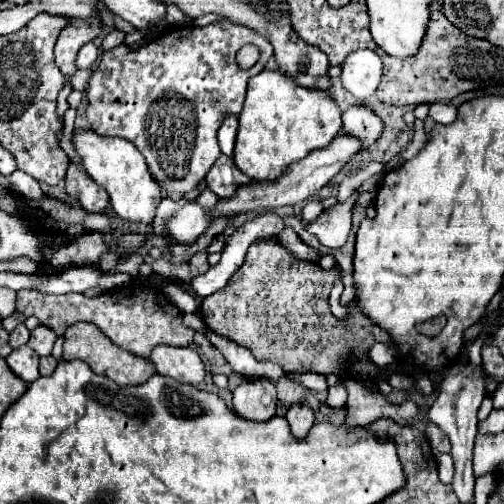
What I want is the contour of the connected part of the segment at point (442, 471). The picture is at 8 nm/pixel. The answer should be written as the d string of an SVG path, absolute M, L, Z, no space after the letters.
M441 453L441 455L437 455L437 465L439 465L439 479L443 483L451 483L453 481L453 473L455 473L453 457Z

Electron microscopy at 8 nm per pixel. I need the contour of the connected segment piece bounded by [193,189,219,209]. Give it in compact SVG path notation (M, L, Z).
M205 189L199 197L193 199L193 203L205 205L205 209L213 209L213 205L217 205L217 201L219 201L219 197L217 197L213 191L209 191L209 189Z

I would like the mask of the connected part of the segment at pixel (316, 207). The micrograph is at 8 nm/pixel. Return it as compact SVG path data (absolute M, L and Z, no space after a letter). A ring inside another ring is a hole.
M309 201L309 203L305 205L305 209L303 209L303 219L305 219L305 221L315 221L315 219L321 215L321 211L323 211L321 201Z

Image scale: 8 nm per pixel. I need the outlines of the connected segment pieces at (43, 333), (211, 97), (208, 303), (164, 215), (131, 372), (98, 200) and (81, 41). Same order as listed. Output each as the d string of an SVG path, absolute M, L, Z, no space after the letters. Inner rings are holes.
M39 325L35 331L31 331L31 339L29 339L27 345L31 349L35 349L43 357L43 355L51 355L51 349L55 345L55 339L57 339L57 335L49 327Z
M213 23L207 27L193 27L193 25L173 25L171 29L163 31L157 39L145 43L138 49L130 49L125 44L104 51L99 63L99 69L93 71L89 85L87 85L87 117L91 129L99 135L123 137L143 153L143 155L159 155L157 161L149 163L149 171L153 179L165 189L167 195L185 195L195 189L201 179L209 173L213 163L219 159L221 151L217 145L217 129L221 127L227 115L239 117L245 101L247 81L261 73L267 61L273 55L273 45L265 41L263 35L255 33L253 29L239 25L239 23ZM247 45L259 45L261 57L255 67L249 71L241 71L235 53Z
M277 239L273 241L257 241L249 247L249 263L241 265L239 271L233 273L229 283L215 291L211 297L205 297L201 301L201 317L203 323L213 329L215 333L247 347L255 359L259 361L273 361L281 365L285 371L293 373L303 373L303 371L315 371L319 375L345 375L349 377L353 371L343 373L343 349L347 347L357 347L357 353L361 355L363 363L363 377L377 379L377 367L367 359L367 351L373 343L391 343L391 337L383 333L381 327L371 323L359 309L357 303L351 303L349 309L349 319L347 321L337 321L329 309L329 291L333 287L333 281L337 277L337 269L323 271L319 265L313 261L293 261L293 255L283 249Z
M163 199L157 207L157 215L155 215L155 221L153 225L161 225L161 221L167 221L173 213L177 213L177 209L181 209L187 201L185 199L179 199L179 201L173 201L173 199Z
M75 323L65 331L65 343L63 343L63 359L71 361L71 359L81 359L85 361L93 373L97 375L105 375L111 381L115 381L117 385L141 385L145 383L153 373L155 373L155 365L149 359L141 359L139 355L133 355L121 347L117 347L97 325L93 323Z
M75 163L69 165L65 175L67 193L83 205L89 213L105 213L109 207L109 195L103 187L93 183L85 171L81 171Z
M95 13L87 19L77 19L77 17L69 19L67 27L61 31L61 39L57 39L57 45L55 45L55 61L63 75L71 77L77 71L75 57L79 47L99 37L103 27L105 27L105 21L101 13Z

